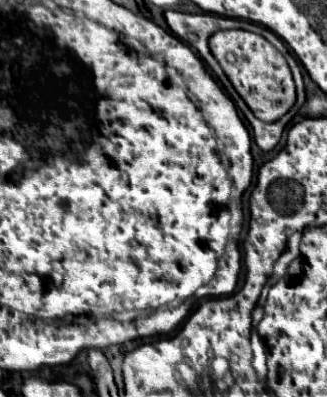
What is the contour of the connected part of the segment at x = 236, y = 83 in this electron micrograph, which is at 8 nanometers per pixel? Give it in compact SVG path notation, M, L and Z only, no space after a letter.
M219 30L209 38L209 50L227 74L237 94L261 122L279 120L295 102L295 82L281 52L265 38L247 30Z

